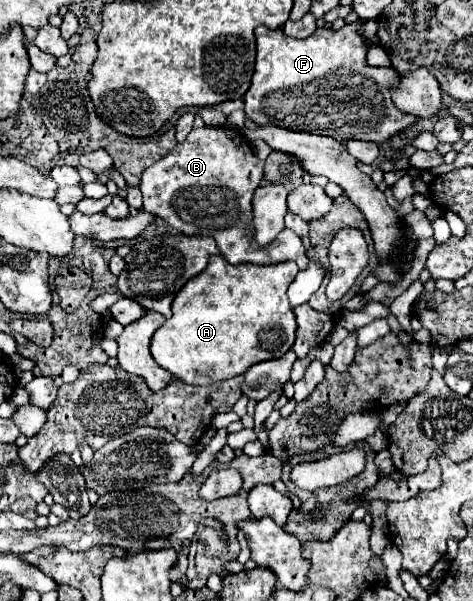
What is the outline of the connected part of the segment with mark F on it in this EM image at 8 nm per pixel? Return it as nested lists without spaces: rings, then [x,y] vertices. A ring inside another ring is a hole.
[[[361,22],[347,24],[339,30],[325,26],[315,30],[307,40],[297,40],[281,28],[271,30],[259,26],[255,30],[255,72],[243,96],[247,118],[259,126],[275,124],[287,130],[339,138],[339,142],[371,140],[377,144],[417,124],[415,116],[403,114],[391,100],[391,90],[399,86],[399,74],[393,68],[367,64],[365,46],[357,36],[359,28]]]

